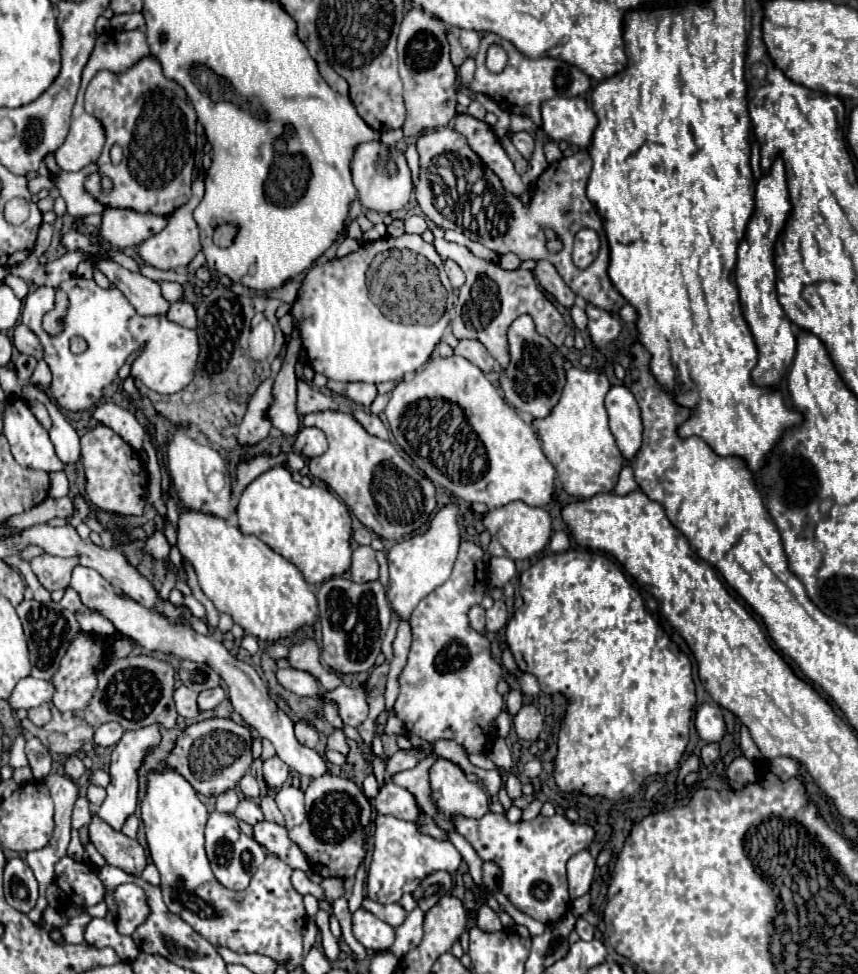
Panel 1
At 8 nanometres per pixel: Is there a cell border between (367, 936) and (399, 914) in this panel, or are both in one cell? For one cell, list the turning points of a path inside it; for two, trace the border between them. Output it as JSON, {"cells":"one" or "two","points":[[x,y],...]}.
{"cells":"two","points":[[362,906],[363,909],[373,913],[381,921],[385,921],[385,923],[395,928]]}

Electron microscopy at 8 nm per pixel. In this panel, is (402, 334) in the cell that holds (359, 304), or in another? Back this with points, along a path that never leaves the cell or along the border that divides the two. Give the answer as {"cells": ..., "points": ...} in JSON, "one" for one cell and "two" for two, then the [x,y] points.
{"cells":"one","points":[[374,324]]}

